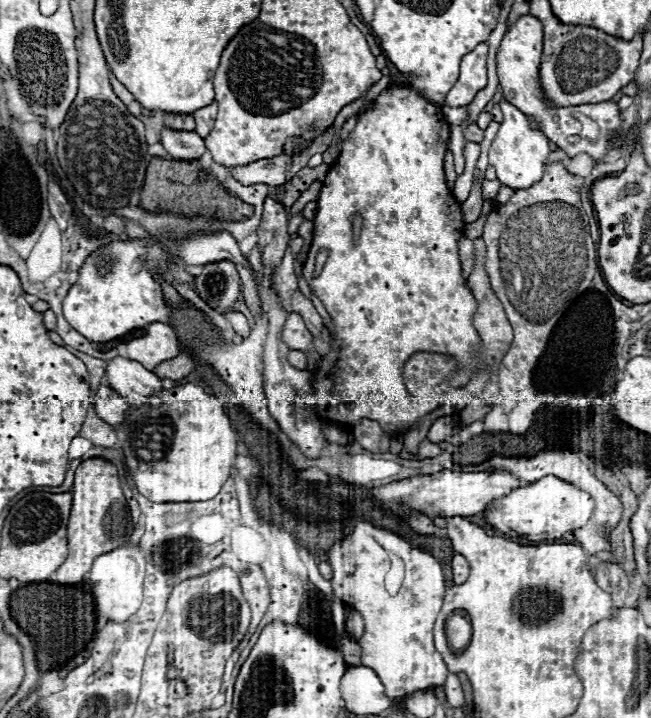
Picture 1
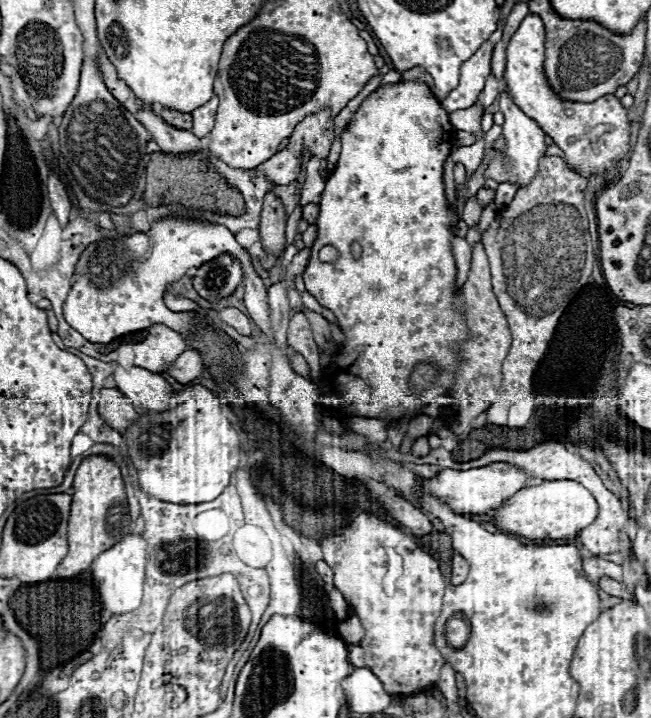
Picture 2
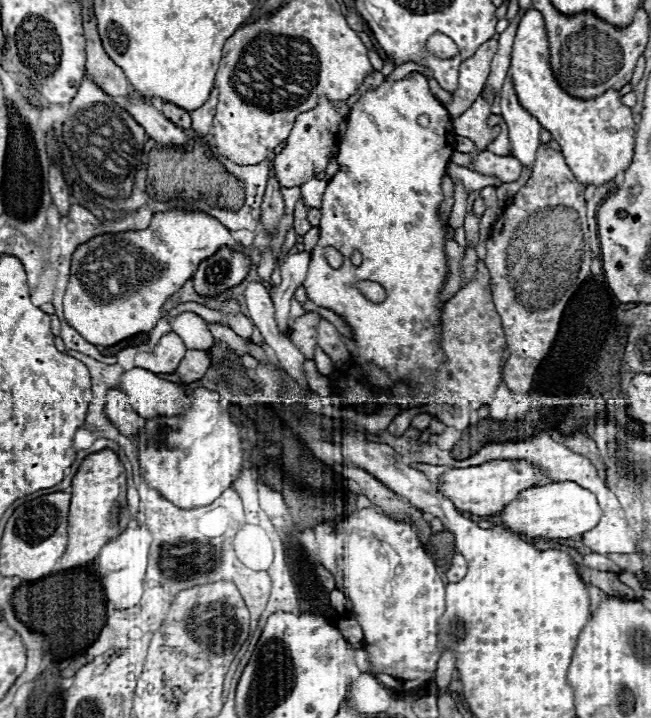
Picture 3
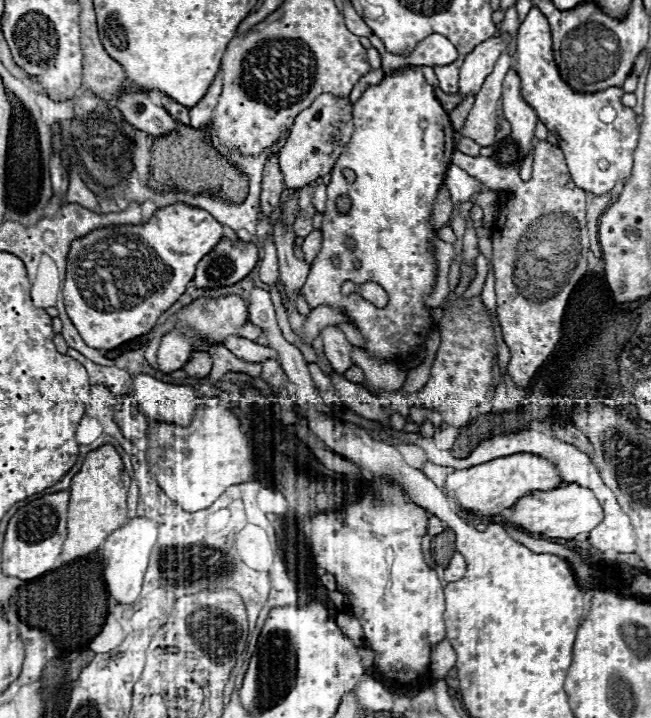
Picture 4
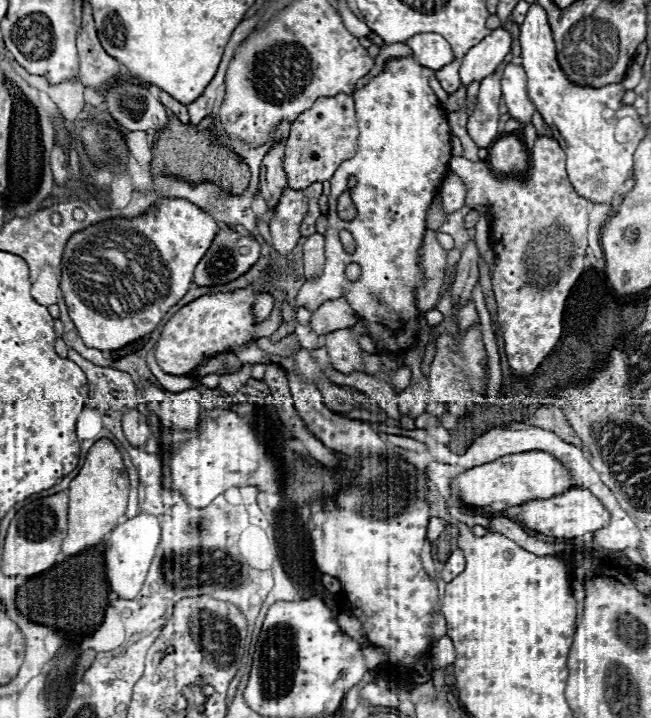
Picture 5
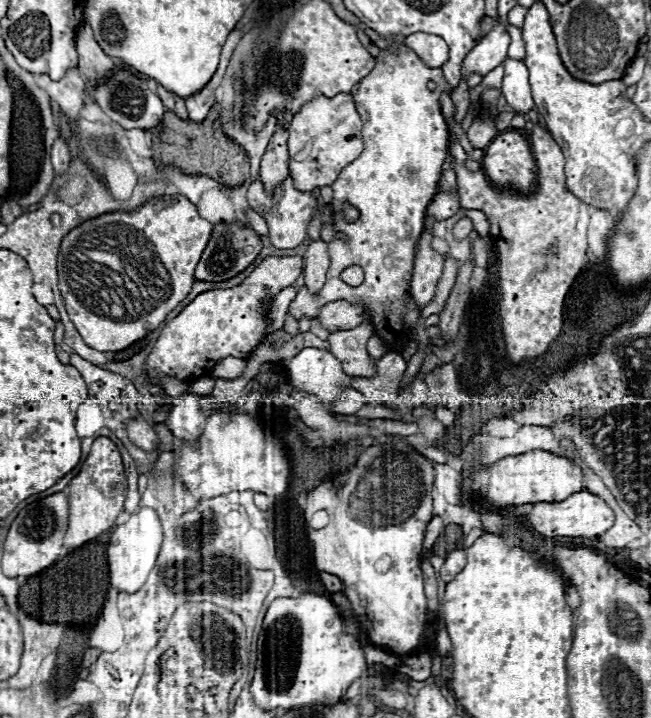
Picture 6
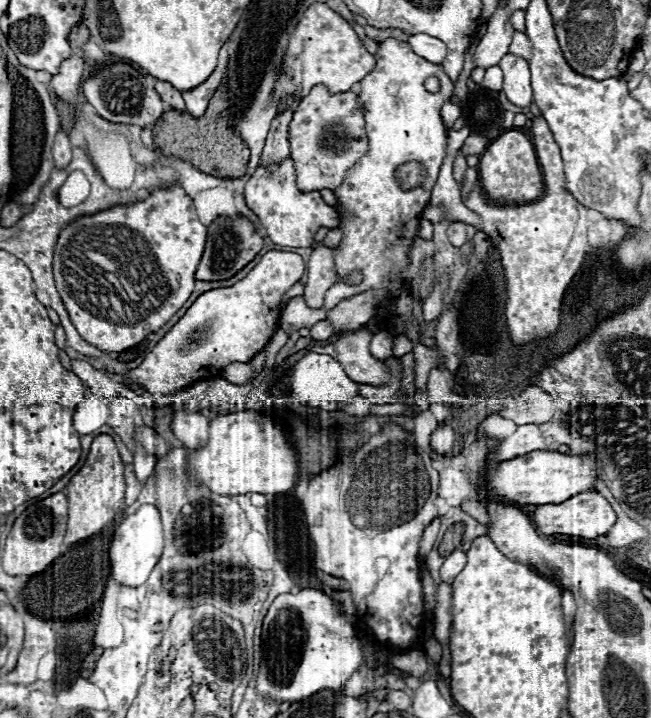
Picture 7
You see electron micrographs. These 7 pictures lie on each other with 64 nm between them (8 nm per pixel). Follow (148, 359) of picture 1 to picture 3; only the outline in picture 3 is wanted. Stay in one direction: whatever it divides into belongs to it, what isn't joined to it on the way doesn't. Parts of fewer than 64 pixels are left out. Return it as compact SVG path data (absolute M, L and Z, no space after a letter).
M168 332L160 338L158 346L150 350L147 344L127 347L116 354L120 366L141 367L155 374L172 374L184 358L186 346L182 338L174 332Z

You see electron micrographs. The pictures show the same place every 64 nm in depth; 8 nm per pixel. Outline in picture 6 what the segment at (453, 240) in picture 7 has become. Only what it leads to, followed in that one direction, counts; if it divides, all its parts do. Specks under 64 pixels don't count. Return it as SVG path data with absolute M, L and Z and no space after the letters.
M460 218L460 220L454 224L454 230L452 230L452 234L454 234L456 240L468 238L470 232L472 232L472 222L470 222L468 218Z

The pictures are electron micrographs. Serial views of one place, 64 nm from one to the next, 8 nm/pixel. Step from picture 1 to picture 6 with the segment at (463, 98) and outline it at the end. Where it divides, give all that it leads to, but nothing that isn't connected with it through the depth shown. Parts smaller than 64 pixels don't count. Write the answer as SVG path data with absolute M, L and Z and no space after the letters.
M496 18L494 28L466 56L462 64L462 74L466 78L472 72L488 74L492 68L502 64L508 52L508 44L510 44L510 34L506 32L506 24L498 24L498 18Z

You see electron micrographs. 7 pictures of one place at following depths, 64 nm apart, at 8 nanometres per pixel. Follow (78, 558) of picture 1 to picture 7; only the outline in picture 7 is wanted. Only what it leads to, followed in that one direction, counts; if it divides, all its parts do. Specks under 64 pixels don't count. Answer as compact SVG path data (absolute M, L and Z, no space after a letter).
M106 434L96 436L84 466L62 491L66 494L68 501L68 520L64 544L68 544L68 546L76 544L76 542L100 532L114 518L114 514L122 510L120 502L124 498L124 490L126 490L124 464L114 446L114 440Z

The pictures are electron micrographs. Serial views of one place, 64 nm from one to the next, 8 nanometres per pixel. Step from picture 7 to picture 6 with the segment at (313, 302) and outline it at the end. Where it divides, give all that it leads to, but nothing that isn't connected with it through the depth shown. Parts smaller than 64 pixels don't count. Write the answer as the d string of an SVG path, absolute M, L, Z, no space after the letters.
M310 242L308 250L304 254L304 280L306 288L316 294L326 284L326 274L330 268L330 256L326 242Z

